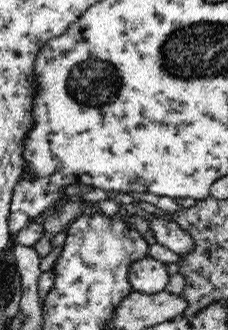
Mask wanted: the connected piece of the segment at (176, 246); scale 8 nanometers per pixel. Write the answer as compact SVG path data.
M160 216L146 219L151 224L151 230L156 238L156 242L166 246L176 254L188 254L194 250L194 239L188 231L184 230L174 221L166 221Z

